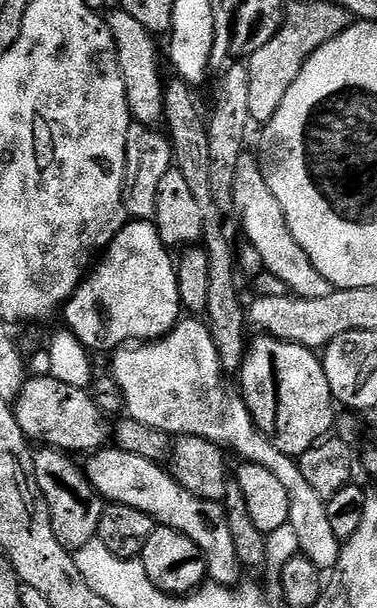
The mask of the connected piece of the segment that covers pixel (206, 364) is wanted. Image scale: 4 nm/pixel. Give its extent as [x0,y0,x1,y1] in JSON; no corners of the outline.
[111,316,341,572]

